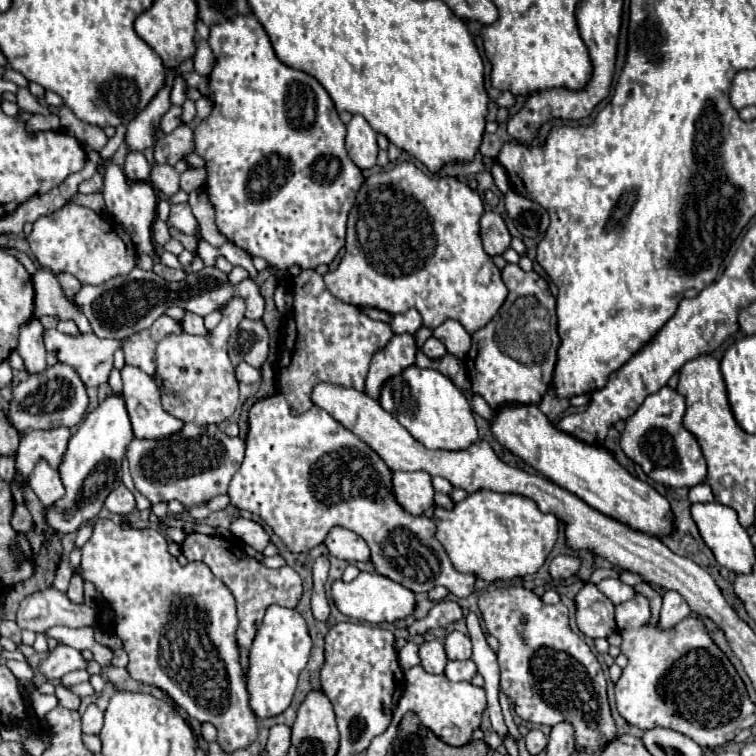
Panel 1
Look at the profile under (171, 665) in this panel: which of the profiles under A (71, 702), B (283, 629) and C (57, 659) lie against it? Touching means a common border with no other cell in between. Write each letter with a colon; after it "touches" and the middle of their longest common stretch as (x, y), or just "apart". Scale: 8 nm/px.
A: apart
B: touches (249, 697)
C: apart

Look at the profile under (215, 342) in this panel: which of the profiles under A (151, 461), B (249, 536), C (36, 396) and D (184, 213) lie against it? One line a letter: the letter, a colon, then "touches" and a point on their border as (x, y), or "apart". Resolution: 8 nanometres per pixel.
A: touches (200, 426)
B: apart
C: apart
D: apart

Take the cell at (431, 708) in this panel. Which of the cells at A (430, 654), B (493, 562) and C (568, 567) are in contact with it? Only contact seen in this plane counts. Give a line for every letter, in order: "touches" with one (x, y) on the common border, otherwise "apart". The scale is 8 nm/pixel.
A: touches (429, 671)
B: apart
C: apart

